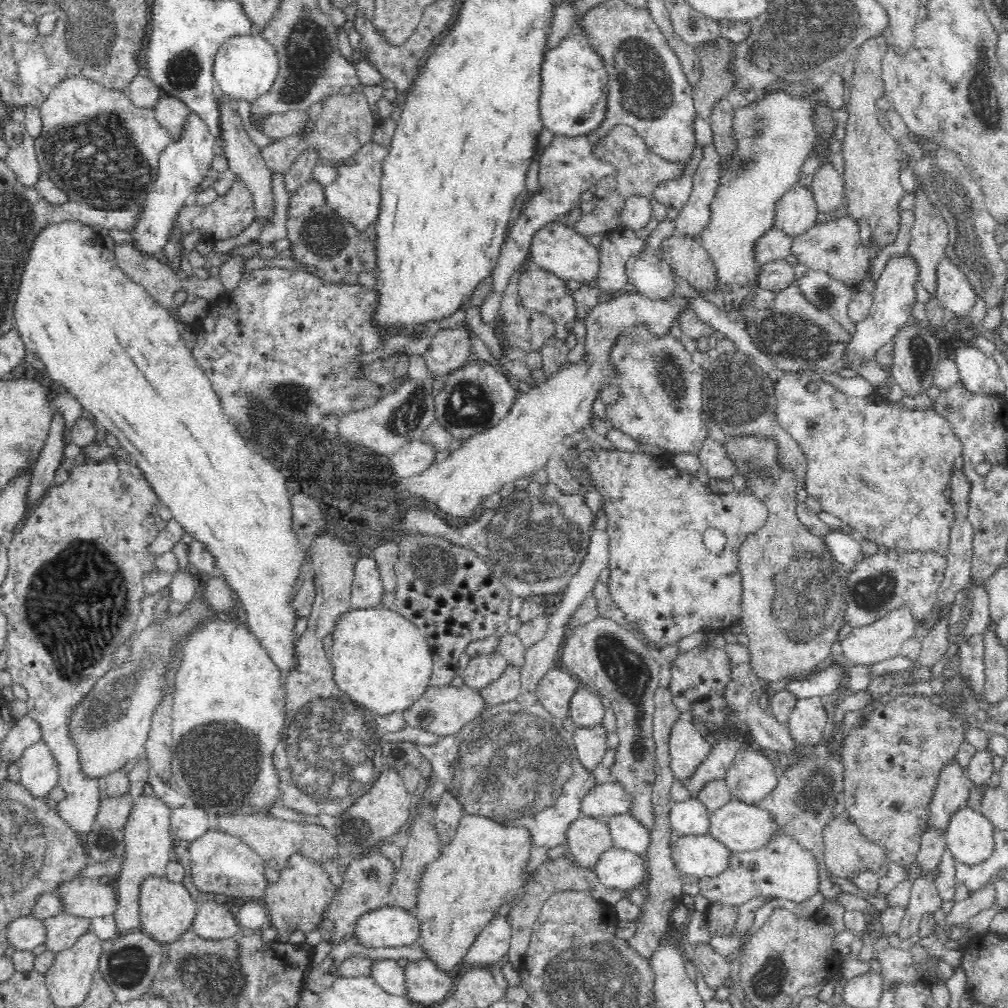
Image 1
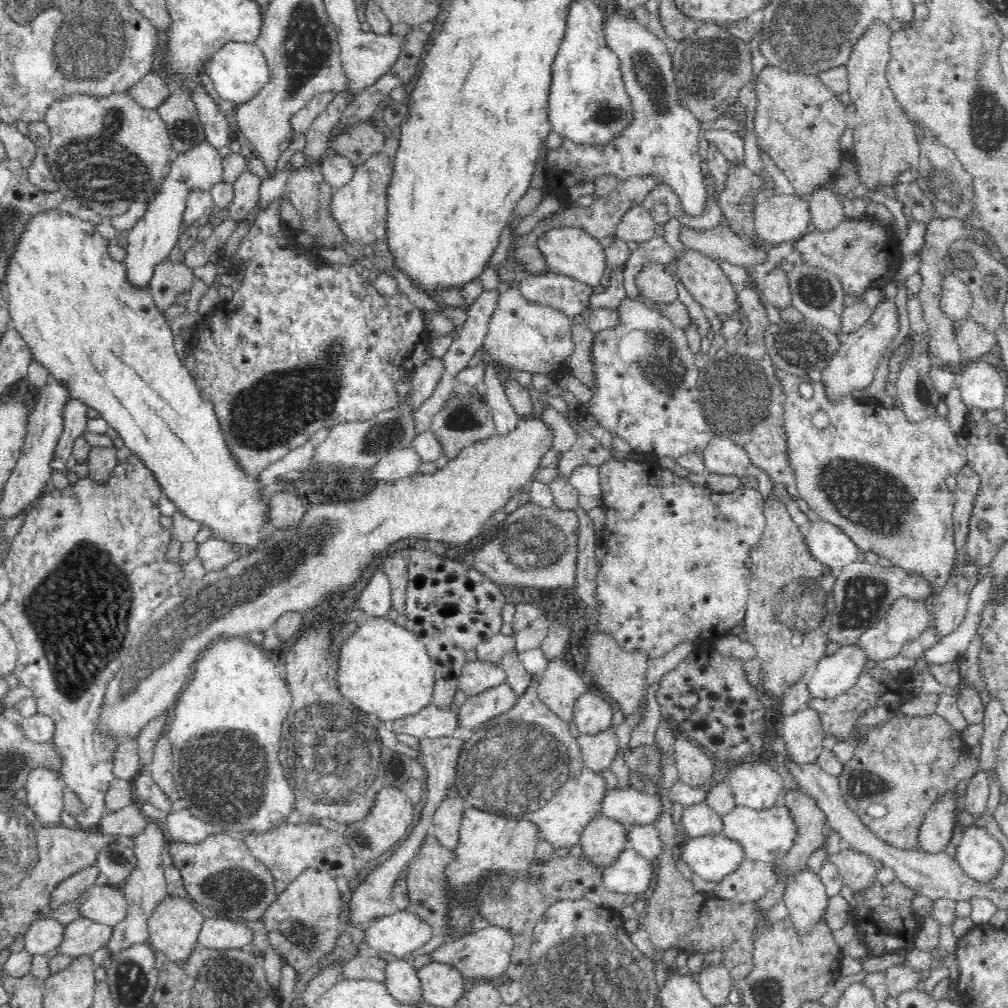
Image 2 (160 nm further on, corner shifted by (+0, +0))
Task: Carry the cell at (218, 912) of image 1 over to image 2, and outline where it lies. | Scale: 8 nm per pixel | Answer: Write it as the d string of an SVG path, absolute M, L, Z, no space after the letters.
M217 918L203 920L197 936L197 943L211 949L235 949L248 947L254 932L241 920Z

